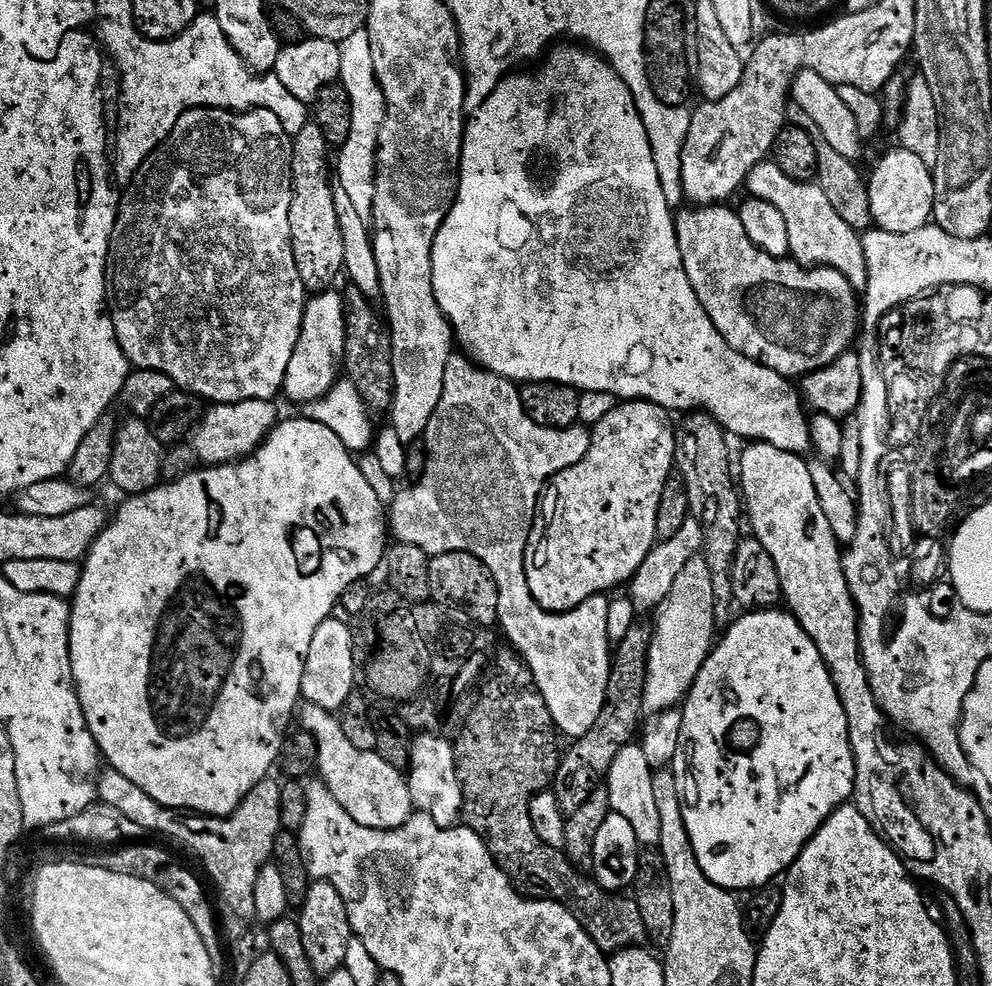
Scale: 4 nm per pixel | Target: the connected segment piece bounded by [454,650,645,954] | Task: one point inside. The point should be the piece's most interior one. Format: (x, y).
(506, 755)

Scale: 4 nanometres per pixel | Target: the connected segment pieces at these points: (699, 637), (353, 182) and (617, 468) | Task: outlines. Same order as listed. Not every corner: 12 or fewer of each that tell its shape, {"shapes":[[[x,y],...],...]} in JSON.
{"shapes":[[[705,557],[655,609],[643,713],[679,705],[718,628]],[[367,31],[340,45],[352,107],[338,183],[371,221],[384,96]],[[617,403],[541,495],[546,612],[627,585],[658,543],[674,420]]]}

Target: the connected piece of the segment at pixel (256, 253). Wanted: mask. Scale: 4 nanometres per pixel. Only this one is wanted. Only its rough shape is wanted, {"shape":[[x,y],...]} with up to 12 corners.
{"shape":[[189,108],[120,198],[114,330],[201,401],[281,395],[292,137]]}

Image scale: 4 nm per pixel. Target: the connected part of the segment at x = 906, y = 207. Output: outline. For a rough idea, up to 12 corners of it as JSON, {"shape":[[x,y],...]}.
{"shape":[[895,147],[866,183],[877,229],[929,225],[934,184],[918,154]]}

